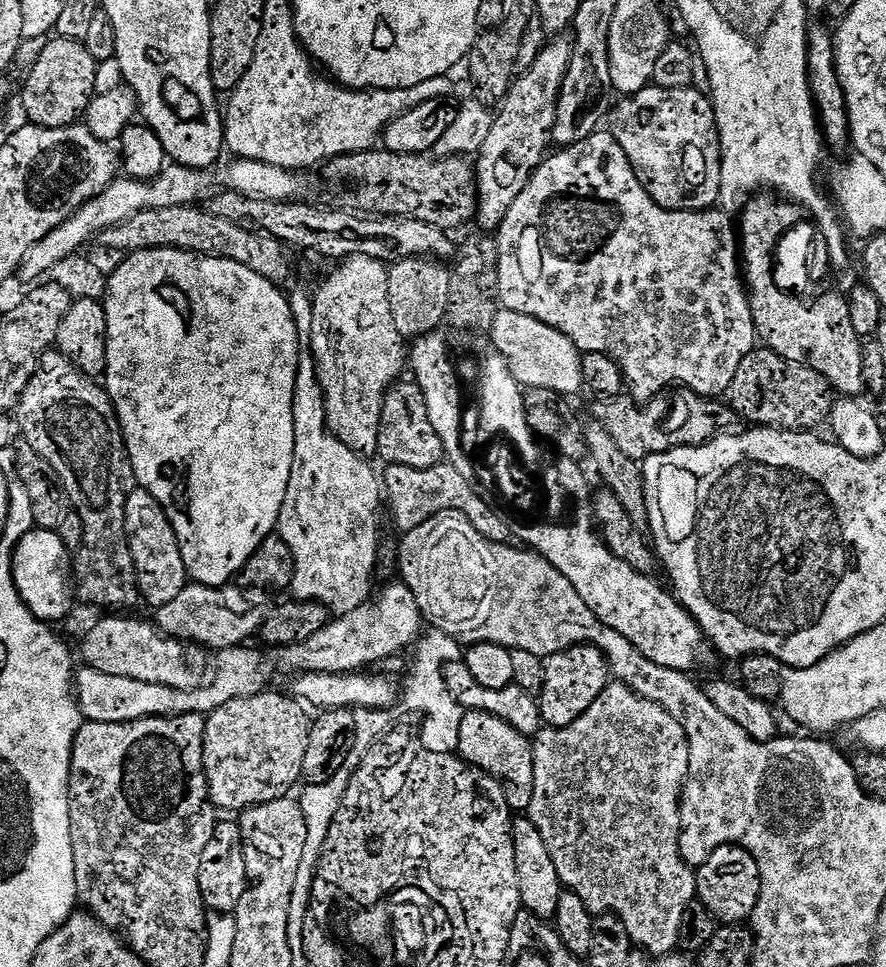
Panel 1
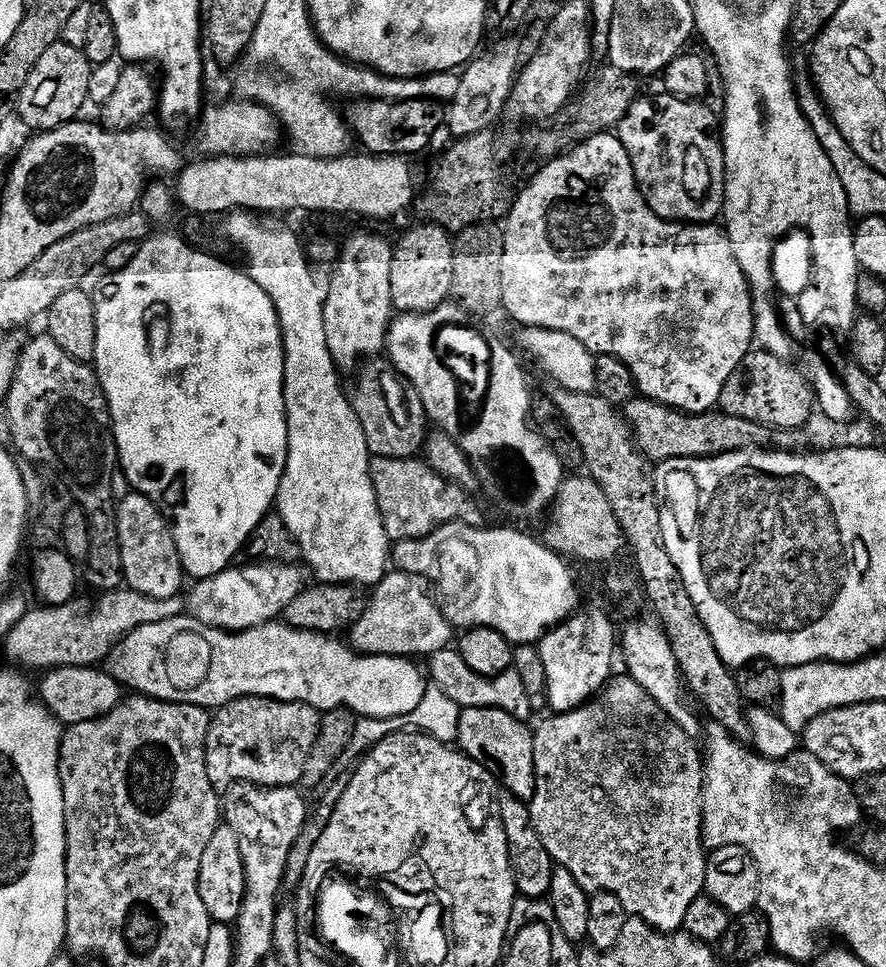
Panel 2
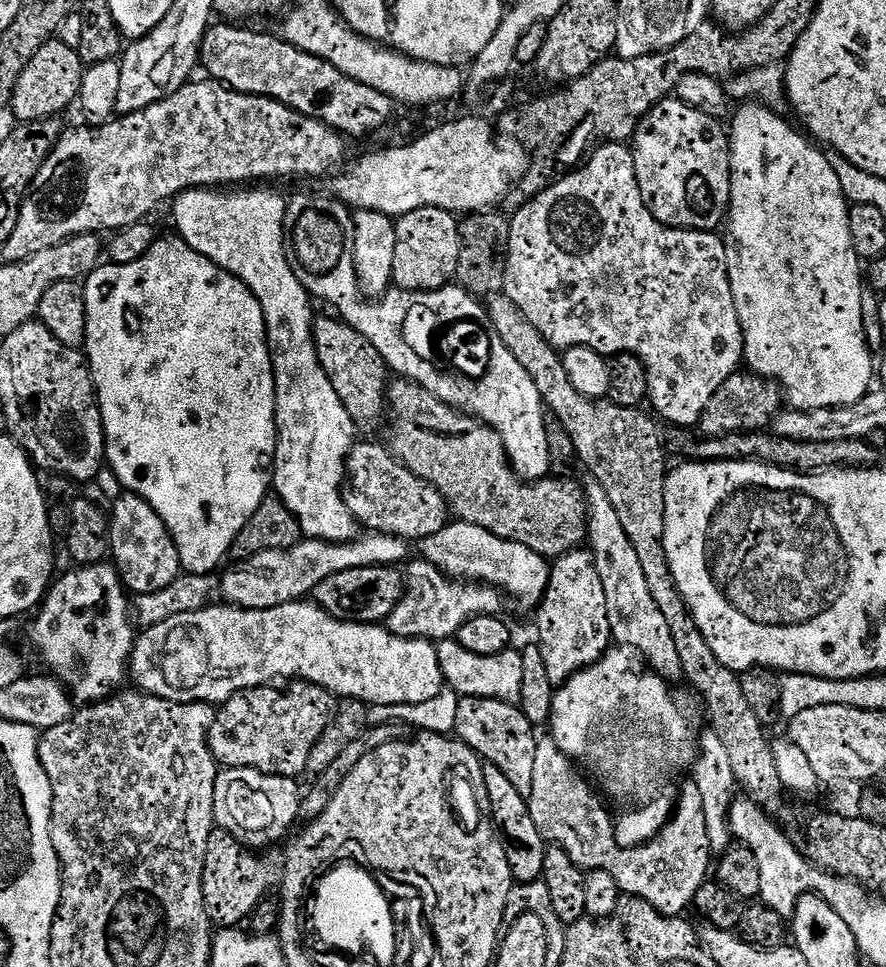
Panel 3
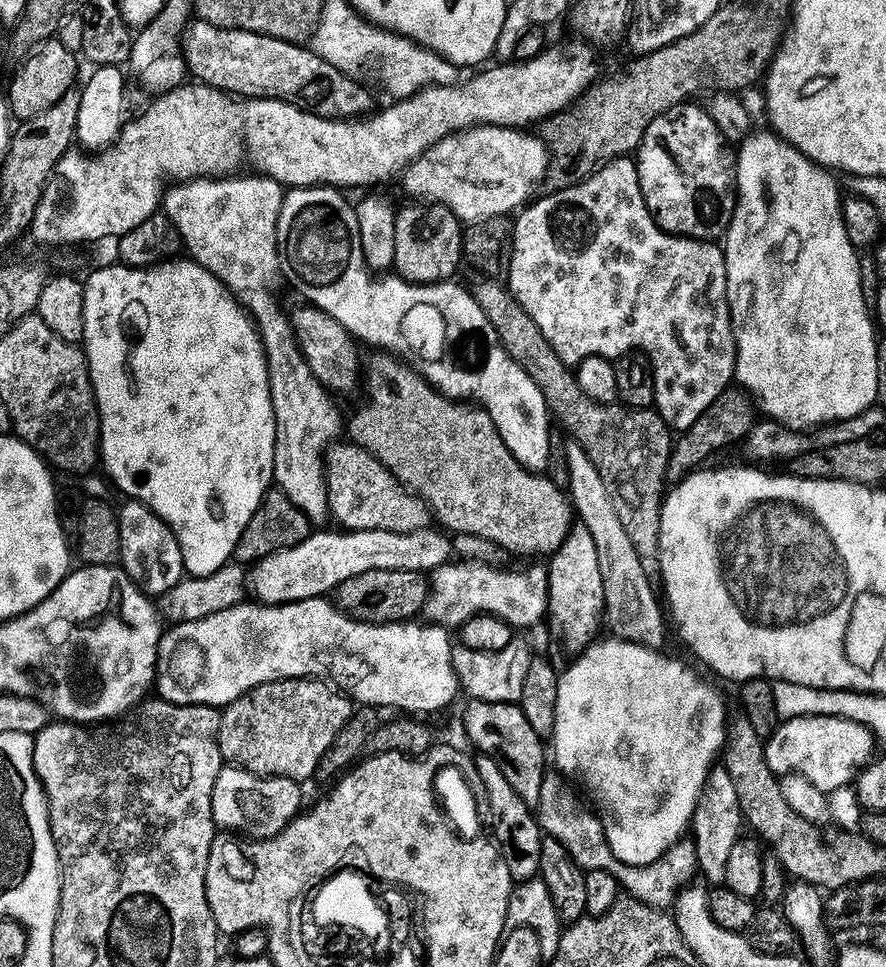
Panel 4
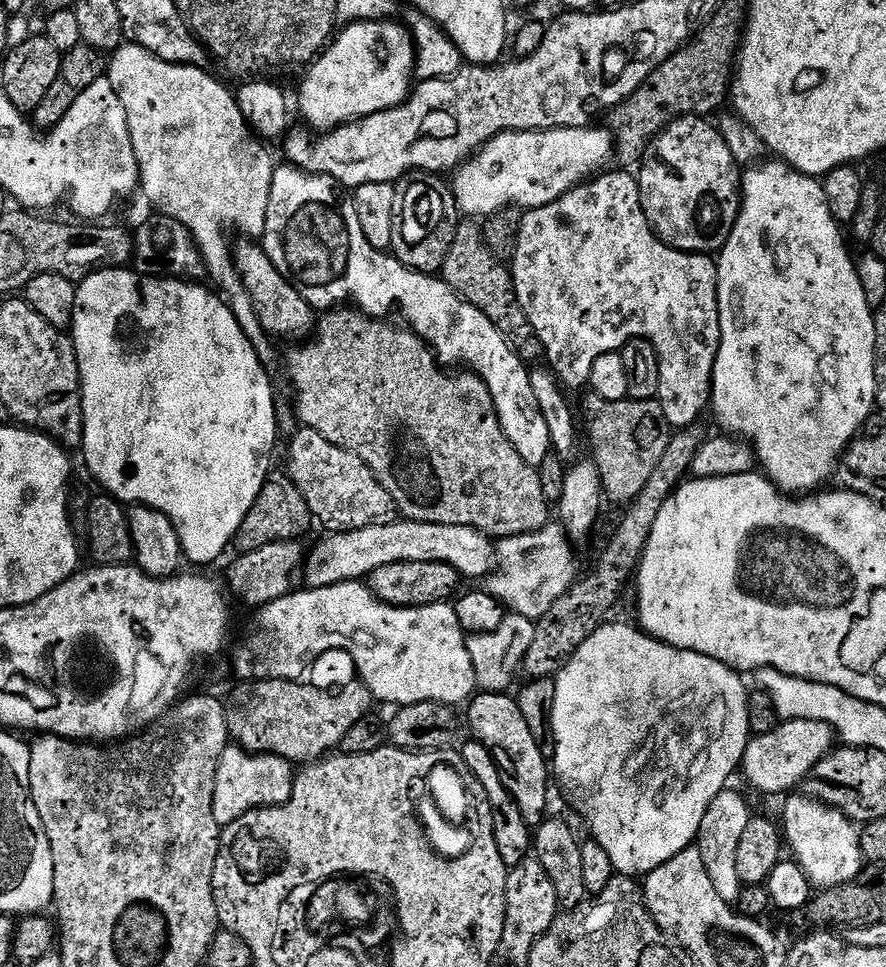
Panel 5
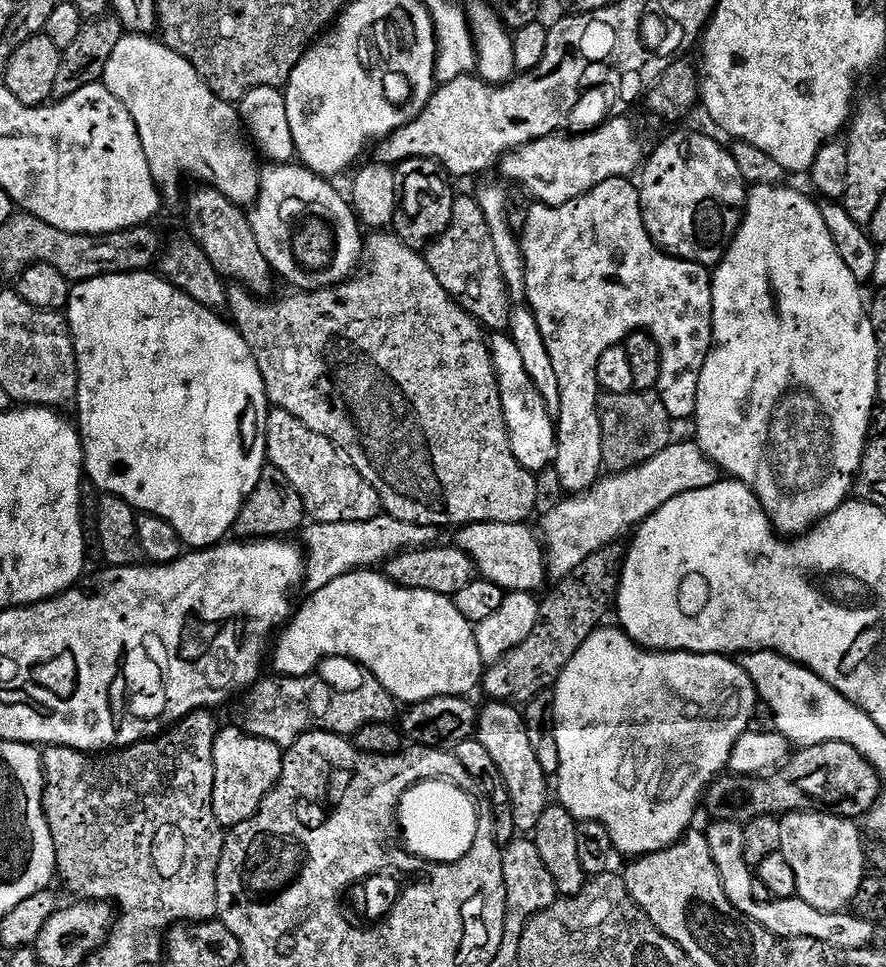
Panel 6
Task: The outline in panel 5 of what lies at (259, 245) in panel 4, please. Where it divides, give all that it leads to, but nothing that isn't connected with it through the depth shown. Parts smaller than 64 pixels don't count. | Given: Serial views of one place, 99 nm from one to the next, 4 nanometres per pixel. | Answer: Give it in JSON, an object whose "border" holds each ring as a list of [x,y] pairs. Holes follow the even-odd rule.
{"border":[[[124,42],[111,53],[106,79],[114,86],[126,110],[126,122],[140,167],[139,187],[142,192],[144,188],[145,198],[156,207],[154,209],[159,215],[176,219],[193,236],[207,268],[207,275],[216,279],[215,287],[226,297],[234,318],[238,318],[246,338],[250,338],[254,350],[260,355],[261,364],[268,366],[276,356],[275,350],[272,349],[274,340],[259,324],[250,296],[236,269],[233,249],[223,232],[227,228],[233,228],[234,231],[241,232],[239,235],[244,238],[263,237],[266,230],[266,210],[270,206],[272,179],[277,165],[272,164],[271,154],[263,148],[264,144],[257,139],[243,117],[233,89],[219,84],[206,72],[208,71],[203,67],[162,61],[142,46]]]}

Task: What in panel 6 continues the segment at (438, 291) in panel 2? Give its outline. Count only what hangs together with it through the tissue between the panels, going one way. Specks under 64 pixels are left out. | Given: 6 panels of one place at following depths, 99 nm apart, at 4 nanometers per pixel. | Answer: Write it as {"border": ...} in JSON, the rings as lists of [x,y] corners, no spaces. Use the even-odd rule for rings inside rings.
{"border":[[[404,160],[398,165],[400,197],[396,202],[396,216],[392,219],[392,228],[394,235],[407,248],[427,249],[429,244],[439,240],[440,235],[452,225],[452,188],[447,182],[449,183],[438,171],[434,160]]]}

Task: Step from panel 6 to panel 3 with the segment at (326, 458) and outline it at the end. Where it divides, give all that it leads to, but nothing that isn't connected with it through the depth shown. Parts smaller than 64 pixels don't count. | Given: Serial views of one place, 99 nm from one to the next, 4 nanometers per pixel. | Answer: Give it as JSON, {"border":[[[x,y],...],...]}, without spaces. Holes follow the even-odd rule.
{"border":[[[357,443],[348,456],[346,499],[357,525],[364,524],[369,533],[397,536],[399,540],[423,542],[438,534],[450,522],[448,503],[422,478],[400,463],[387,447],[380,444]]]}

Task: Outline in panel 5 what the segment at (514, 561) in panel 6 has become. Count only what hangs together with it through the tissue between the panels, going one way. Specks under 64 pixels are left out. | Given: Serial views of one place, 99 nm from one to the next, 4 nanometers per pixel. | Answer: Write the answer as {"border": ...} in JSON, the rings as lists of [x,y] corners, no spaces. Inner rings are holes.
{"border":[[[397,518],[386,526],[370,526],[325,537],[313,552],[307,553],[308,588],[325,588],[347,580],[363,581],[374,570],[378,570],[378,566],[390,566],[390,562],[446,562],[454,566],[454,570],[458,570],[464,578],[487,577],[496,567],[493,537],[470,526],[423,524],[417,520]]]}

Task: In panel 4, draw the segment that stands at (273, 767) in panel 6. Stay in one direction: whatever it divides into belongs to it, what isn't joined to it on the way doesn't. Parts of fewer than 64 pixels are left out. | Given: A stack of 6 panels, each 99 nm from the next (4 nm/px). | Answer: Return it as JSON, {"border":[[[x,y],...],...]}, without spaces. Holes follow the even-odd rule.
{"border":[[[226,766],[214,786],[212,813],[216,827],[220,830],[235,830],[252,838],[276,836],[300,815],[300,803],[304,800],[300,788],[297,781],[281,776],[255,776],[244,768]]]}

